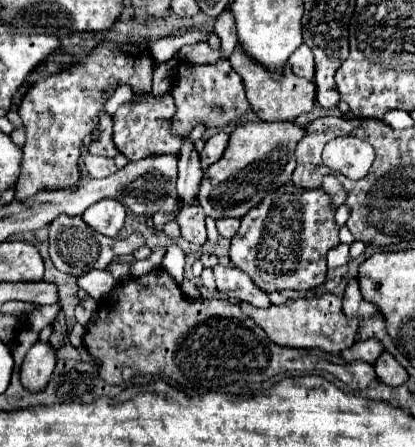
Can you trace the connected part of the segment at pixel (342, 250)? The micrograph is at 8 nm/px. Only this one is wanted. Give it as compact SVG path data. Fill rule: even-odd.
M340 243L328 251L328 267L330 269L346 265L348 261L350 261L350 253L348 253L348 245L344 245L344 243Z

